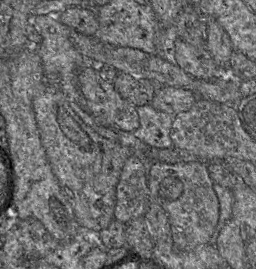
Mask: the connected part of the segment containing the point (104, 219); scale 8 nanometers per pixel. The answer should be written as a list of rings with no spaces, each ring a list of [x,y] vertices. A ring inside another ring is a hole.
[[[45,84],[33,98],[33,109],[48,162],[73,209],[78,224],[89,233],[98,234],[115,219],[116,187],[125,161],[134,153],[118,141],[111,141],[100,136],[92,127],[85,124],[72,110],[65,94],[59,88]]]

